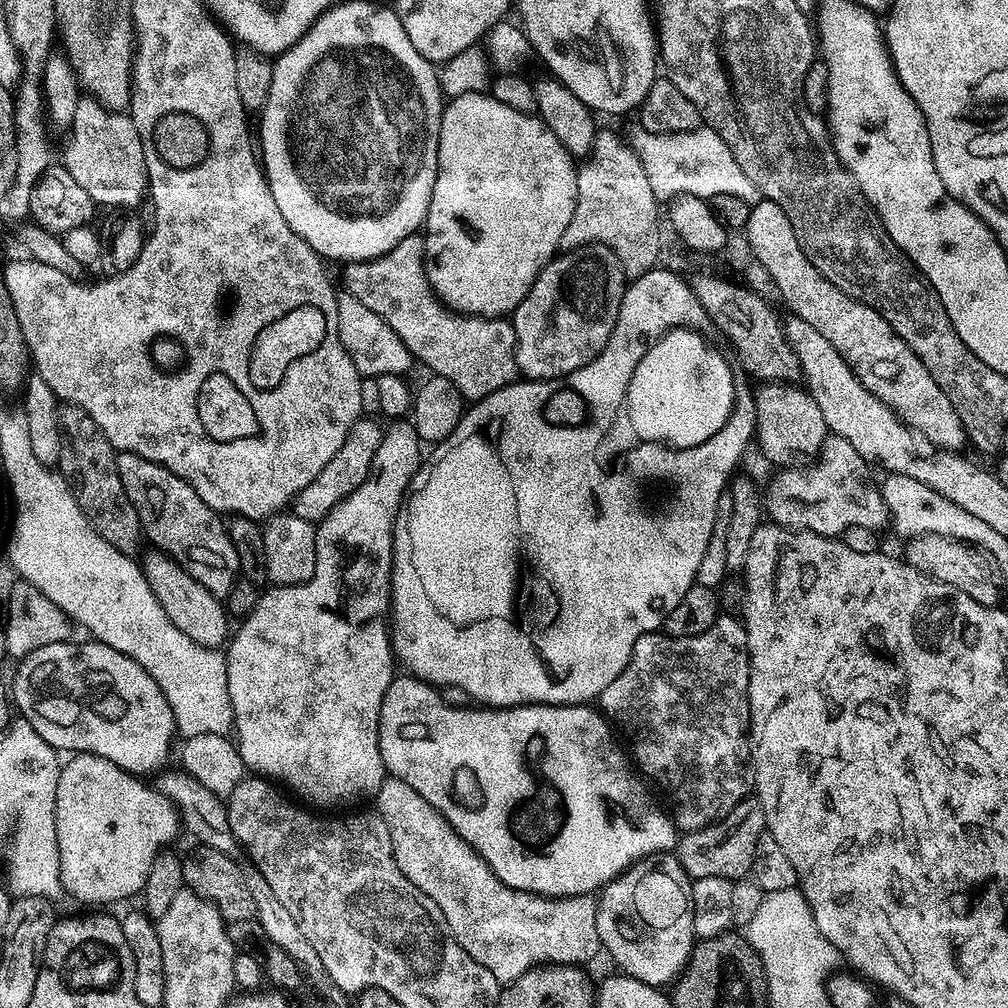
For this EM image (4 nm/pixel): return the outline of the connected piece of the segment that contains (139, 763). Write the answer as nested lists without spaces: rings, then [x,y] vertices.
[[[54,642],[34,650],[19,661],[20,669],[10,680],[15,711],[23,720],[30,722],[30,726],[34,726],[34,730],[38,730],[38,734],[42,734],[45,742],[54,749],[64,750],[68,752],[66,754],[89,752],[110,758],[114,766],[122,766],[122,770],[132,776],[148,778],[151,772],[159,773],[172,752],[172,735],[178,732],[166,694],[158,690],[158,682],[154,682],[154,678],[150,678],[150,674],[146,674],[134,658],[118,651],[113,645],[76,643]]]

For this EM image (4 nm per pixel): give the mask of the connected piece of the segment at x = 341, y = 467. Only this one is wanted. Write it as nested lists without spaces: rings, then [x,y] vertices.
[[[361,418],[354,422],[354,426],[350,426],[350,434],[346,434],[346,442],[342,442],[342,450],[338,450],[338,454],[334,454],[334,458],[326,462],[322,474],[318,474],[318,478],[314,478],[314,482],[310,482],[310,486],[306,486],[306,490],[299,492],[292,501],[291,515],[306,518],[306,522],[317,525],[326,518],[326,514],[330,514],[330,510],[334,510],[334,506],[338,506],[338,502],[354,494],[354,490],[358,490],[358,486],[366,482],[370,474],[370,466],[374,462],[374,454],[378,454],[378,446],[382,446],[384,437],[384,428],[376,425],[372,420],[375,419]]]

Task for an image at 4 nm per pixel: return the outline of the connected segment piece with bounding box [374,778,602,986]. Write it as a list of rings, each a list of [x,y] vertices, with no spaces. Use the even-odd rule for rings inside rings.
[[[386,778],[374,798],[374,808],[386,822],[386,830],[390,830],[392,853],[398,862],[398,870],[422,890],[442,910],[442,918],[450,930],[450,934],[478,962],[478,966],[486,966],[490,974],[501,986],[513,984],[532,968],[541,966],[584,966],[587,960],[601,955],[600,934],[598,928],[598,903],[595,895],[564,896],[551,898],[535,896],[522,890],[514,890],[503,884],[490,870],[490,866],[448,825],[446,818],[418,794],[406,782],[395,778]]]

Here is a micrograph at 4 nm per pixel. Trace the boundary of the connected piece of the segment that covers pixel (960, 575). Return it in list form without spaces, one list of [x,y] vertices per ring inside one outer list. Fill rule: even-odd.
[[[922,534],[911,537],[905,544],[908,545],[902,553],[903,559],[914,570],[938,582],[946,582],[946,586],[962,590],[962,594],[974,598],[974,602],[987,608],[995,608],[1001,603],[1000,592],[995,582],[988,577],[989,561],[973,545],[965,544],[963,540],[946,538],[946,534]]]

